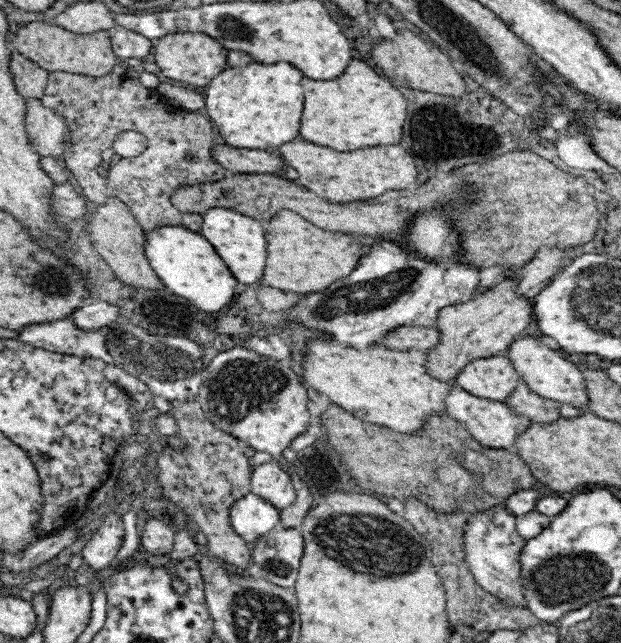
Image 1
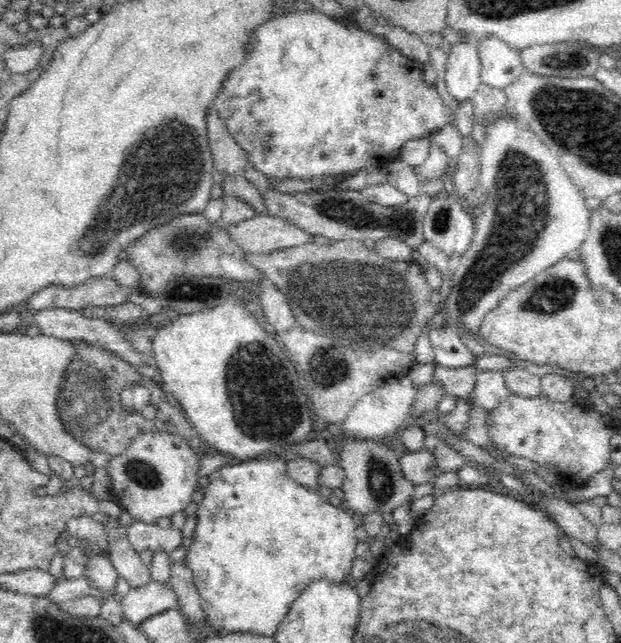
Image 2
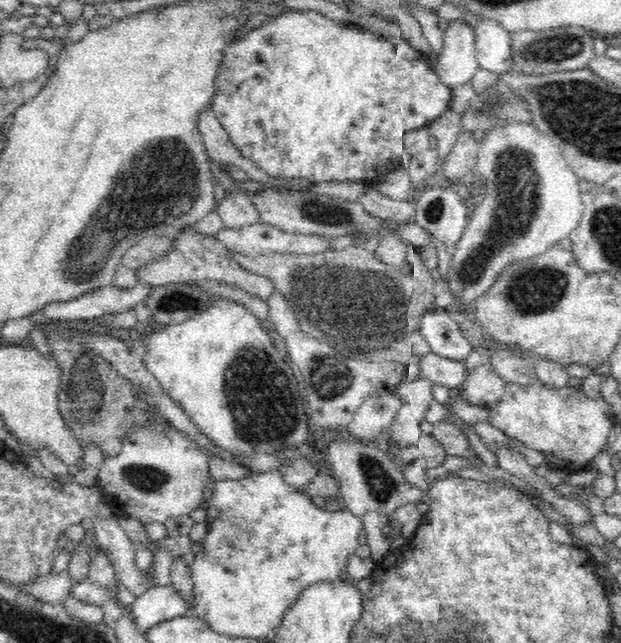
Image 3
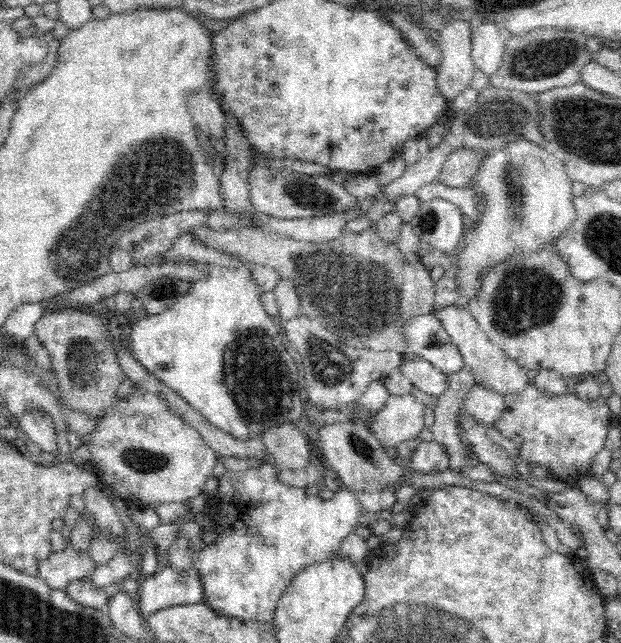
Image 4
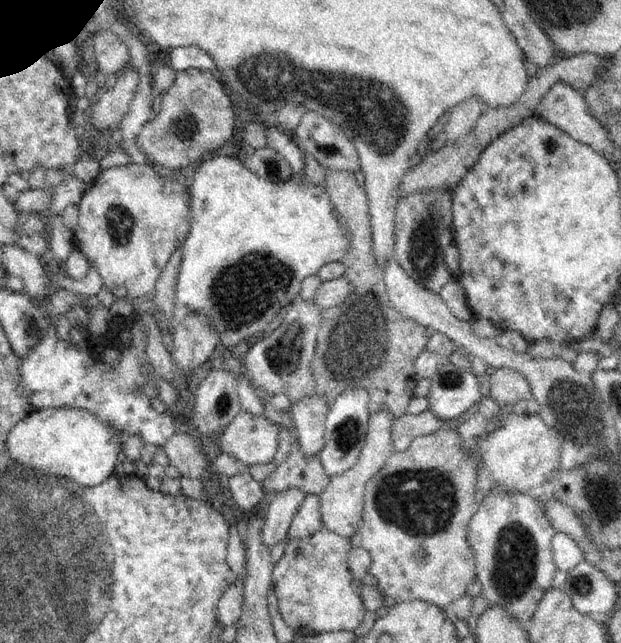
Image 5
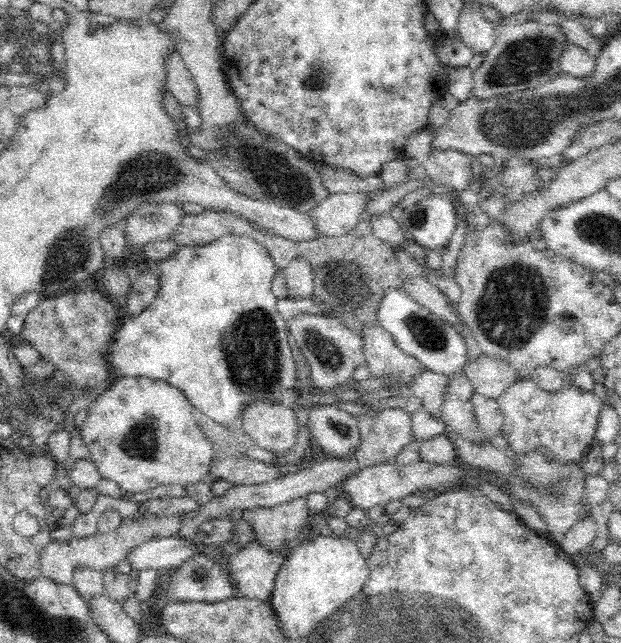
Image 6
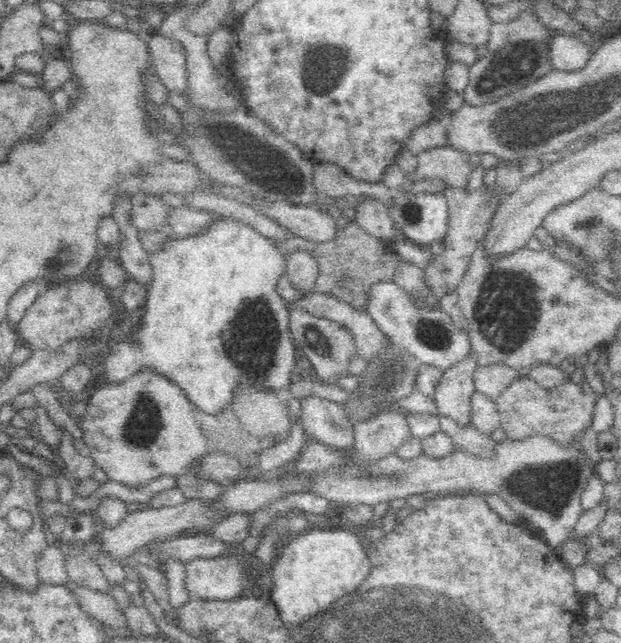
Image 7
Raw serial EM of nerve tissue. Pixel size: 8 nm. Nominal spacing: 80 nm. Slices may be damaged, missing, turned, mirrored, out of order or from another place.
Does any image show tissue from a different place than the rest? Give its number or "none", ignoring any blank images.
1

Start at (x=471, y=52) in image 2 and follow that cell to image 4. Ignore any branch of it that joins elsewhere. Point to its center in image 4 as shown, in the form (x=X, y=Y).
(x=456, y=73)

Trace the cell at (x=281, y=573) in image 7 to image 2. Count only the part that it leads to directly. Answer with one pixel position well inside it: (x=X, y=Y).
(x=317, y=641)

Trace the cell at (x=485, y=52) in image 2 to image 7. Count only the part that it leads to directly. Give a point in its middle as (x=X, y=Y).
(x=470, y=25)

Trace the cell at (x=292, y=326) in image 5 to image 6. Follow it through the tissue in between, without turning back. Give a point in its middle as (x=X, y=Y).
(x=333, y=352)

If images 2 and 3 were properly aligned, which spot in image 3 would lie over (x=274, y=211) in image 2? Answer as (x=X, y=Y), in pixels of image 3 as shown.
(x=275, y=222)

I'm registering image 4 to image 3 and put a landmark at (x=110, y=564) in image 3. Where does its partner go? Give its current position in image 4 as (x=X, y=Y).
(x=109, y=553)

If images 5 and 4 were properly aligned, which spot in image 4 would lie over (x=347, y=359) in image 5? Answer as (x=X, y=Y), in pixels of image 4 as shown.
(x=360, y=304)

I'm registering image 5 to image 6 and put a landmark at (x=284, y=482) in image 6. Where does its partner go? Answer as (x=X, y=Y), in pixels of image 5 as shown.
(x=154, y=366)

